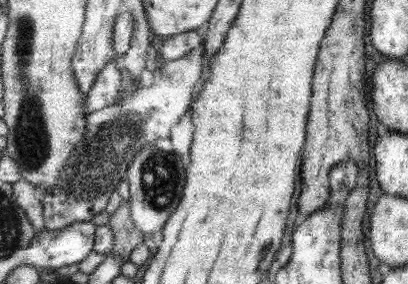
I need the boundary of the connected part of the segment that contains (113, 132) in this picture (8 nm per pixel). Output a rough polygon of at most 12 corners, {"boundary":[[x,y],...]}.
{"boundary":[[200,45],[87,112],[41,198],[46,229],[103,211],[131,159],[167,140],[204,77]]}

